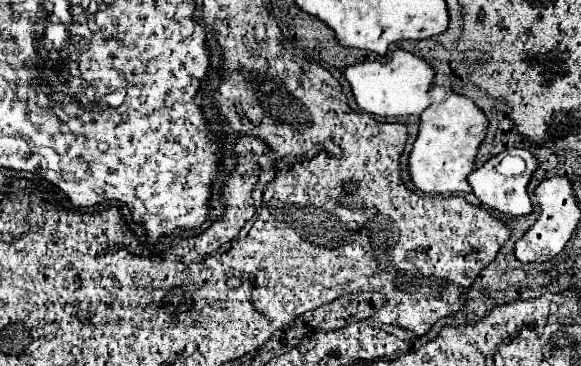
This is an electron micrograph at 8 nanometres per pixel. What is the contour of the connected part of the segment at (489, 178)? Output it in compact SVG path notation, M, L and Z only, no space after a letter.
M511 148L506 152L507 155L491 157L483 167L473 171L467 177L467 181L473 187L473 193L481 199L481 203L493 211L509 213L509 215L533 213L533 203L529 199L527 185L533 179L533 173L539 169L539 159L527 149Z

